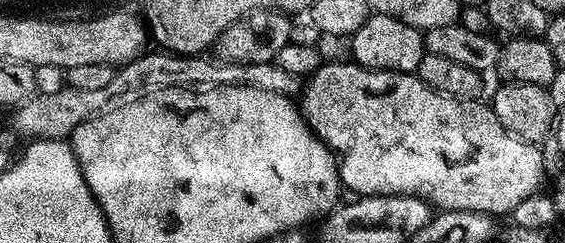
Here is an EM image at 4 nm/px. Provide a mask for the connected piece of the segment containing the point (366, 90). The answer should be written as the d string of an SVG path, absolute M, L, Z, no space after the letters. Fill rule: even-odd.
M347 60L347 62L330 62L327 61L325 64L319 66L315 74L311 74L309 78L305 79L304 85L300 90L300 99L302 98L302 104L300 102L300 111L302 118L305 119L307 126L311 133L315 135L321 141L327 149L334 152L336 155L336 161L338 163L338 177L341 185L346 186L351 190L351 195L354 196L369 196L371 194L412 194L415 198L422 198L424 201L430 203L431 207L441 208L442 210L471 210L472 212L484 212L485 214L493 214L495 216L506 216L513 215L516 204L521 204L523 200L528 200L528 196L539 193L540 187L538 186L542 182L542 154L538 151L539 147L532 142L525 142L520 140L516 136L512 136L512 132L508 132L508 128L504 128L504 124L500 124L500 120L496 116L496 112L489 105L485 106L485 101L475 100L472 102L465 102L459 98L450 98L446 94L436 92L432 88L428 88L428 84L424 84L420 81L417 73L412 74L401 74L400 72L392 72L391 70L373 70L367 66L359 66L357 62L353 60Z

